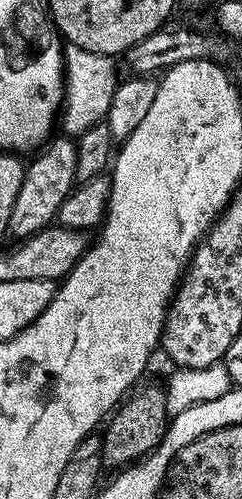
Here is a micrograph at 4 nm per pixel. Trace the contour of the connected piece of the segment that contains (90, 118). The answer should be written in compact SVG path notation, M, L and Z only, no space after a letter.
M67 45L62 55L64 67L64 101L60 107L60 130L66 136L88 132L105 119L112 104L120 75L114 67L115 59L108 54L88 52L79 46Z

